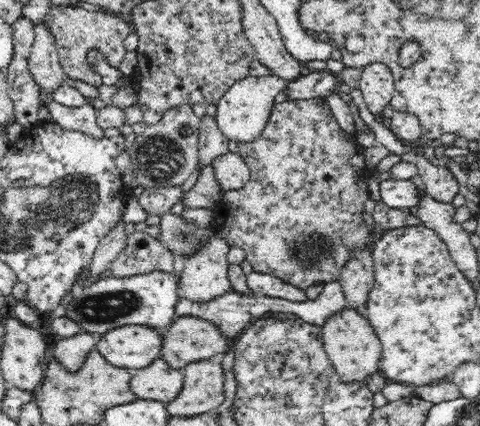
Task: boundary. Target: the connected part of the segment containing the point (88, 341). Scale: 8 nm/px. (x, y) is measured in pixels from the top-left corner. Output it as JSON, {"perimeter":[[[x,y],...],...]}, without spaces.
{"perimeter":[[[82,333],[75,337],[63,338],[54,347],[56,362],[70,374],[77,373],[86,362],[88,354],[97,348],[97,337]]]}

